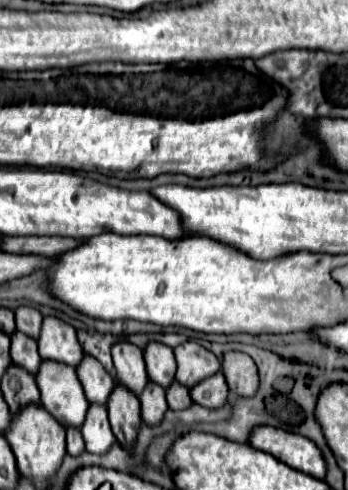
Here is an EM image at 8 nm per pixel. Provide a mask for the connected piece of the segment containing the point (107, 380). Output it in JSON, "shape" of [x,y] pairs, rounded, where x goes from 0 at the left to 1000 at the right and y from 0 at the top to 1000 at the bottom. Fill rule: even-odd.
{"shape":[[[239,724],[239,741],[227,741],[221,769],[261,822],[284,822],[284,827],[307,822],[330,773],[302,757],[302,749],[279,733],[261,733],[261,724]]]}

